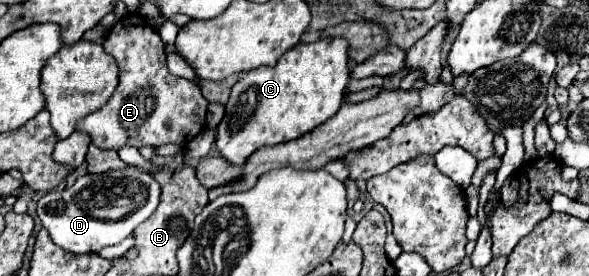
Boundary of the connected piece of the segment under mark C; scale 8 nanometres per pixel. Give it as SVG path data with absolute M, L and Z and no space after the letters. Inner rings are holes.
M321 38L293 46L275 66L247 72L237 80L225 116L217 128L217 148L231 164L241 166L257 148L275 146L323 124L339 110L349 82L349 44L343 38Z

